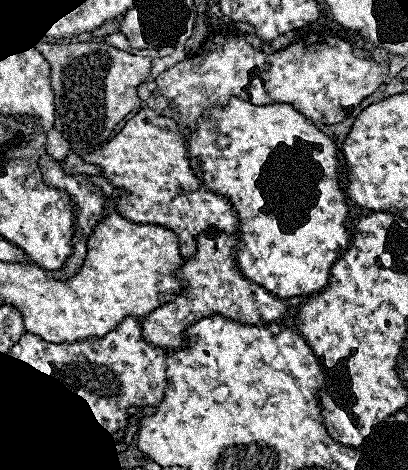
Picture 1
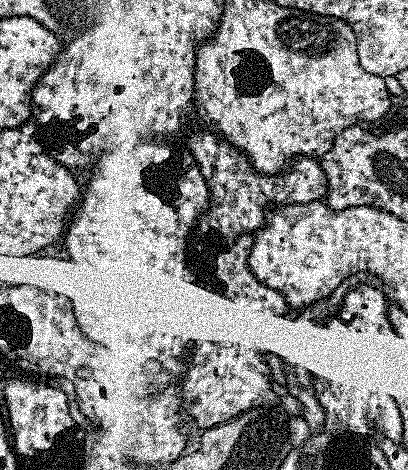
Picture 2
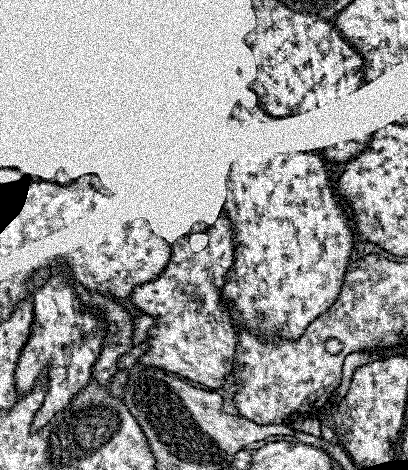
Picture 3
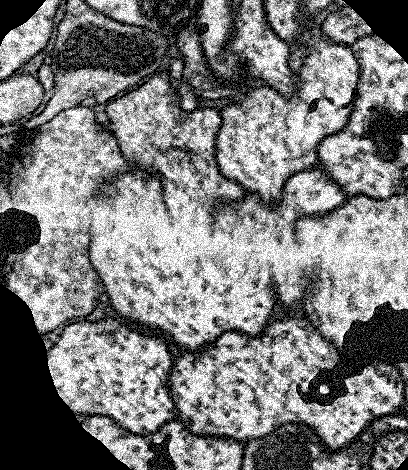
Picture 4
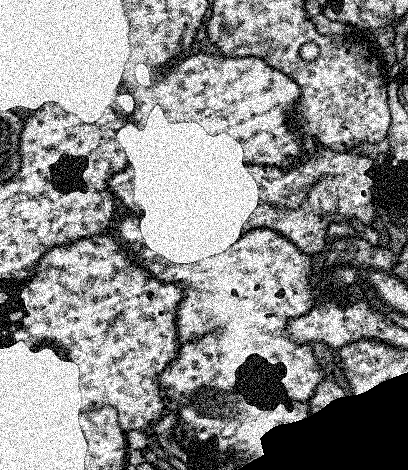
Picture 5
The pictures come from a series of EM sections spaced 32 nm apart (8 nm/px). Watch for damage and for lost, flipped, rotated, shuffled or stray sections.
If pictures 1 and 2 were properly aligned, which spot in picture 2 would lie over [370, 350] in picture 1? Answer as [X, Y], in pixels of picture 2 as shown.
[145, 42]

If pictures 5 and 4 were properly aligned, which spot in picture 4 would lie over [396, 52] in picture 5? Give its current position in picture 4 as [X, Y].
[0, 135]

